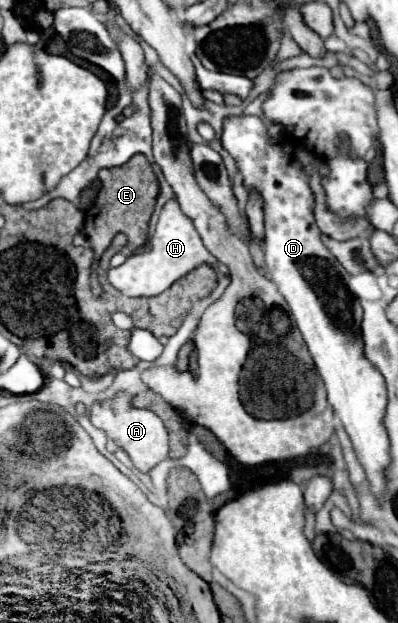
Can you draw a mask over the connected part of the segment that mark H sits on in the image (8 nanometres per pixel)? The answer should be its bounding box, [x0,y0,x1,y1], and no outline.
[106,198,228,298]

